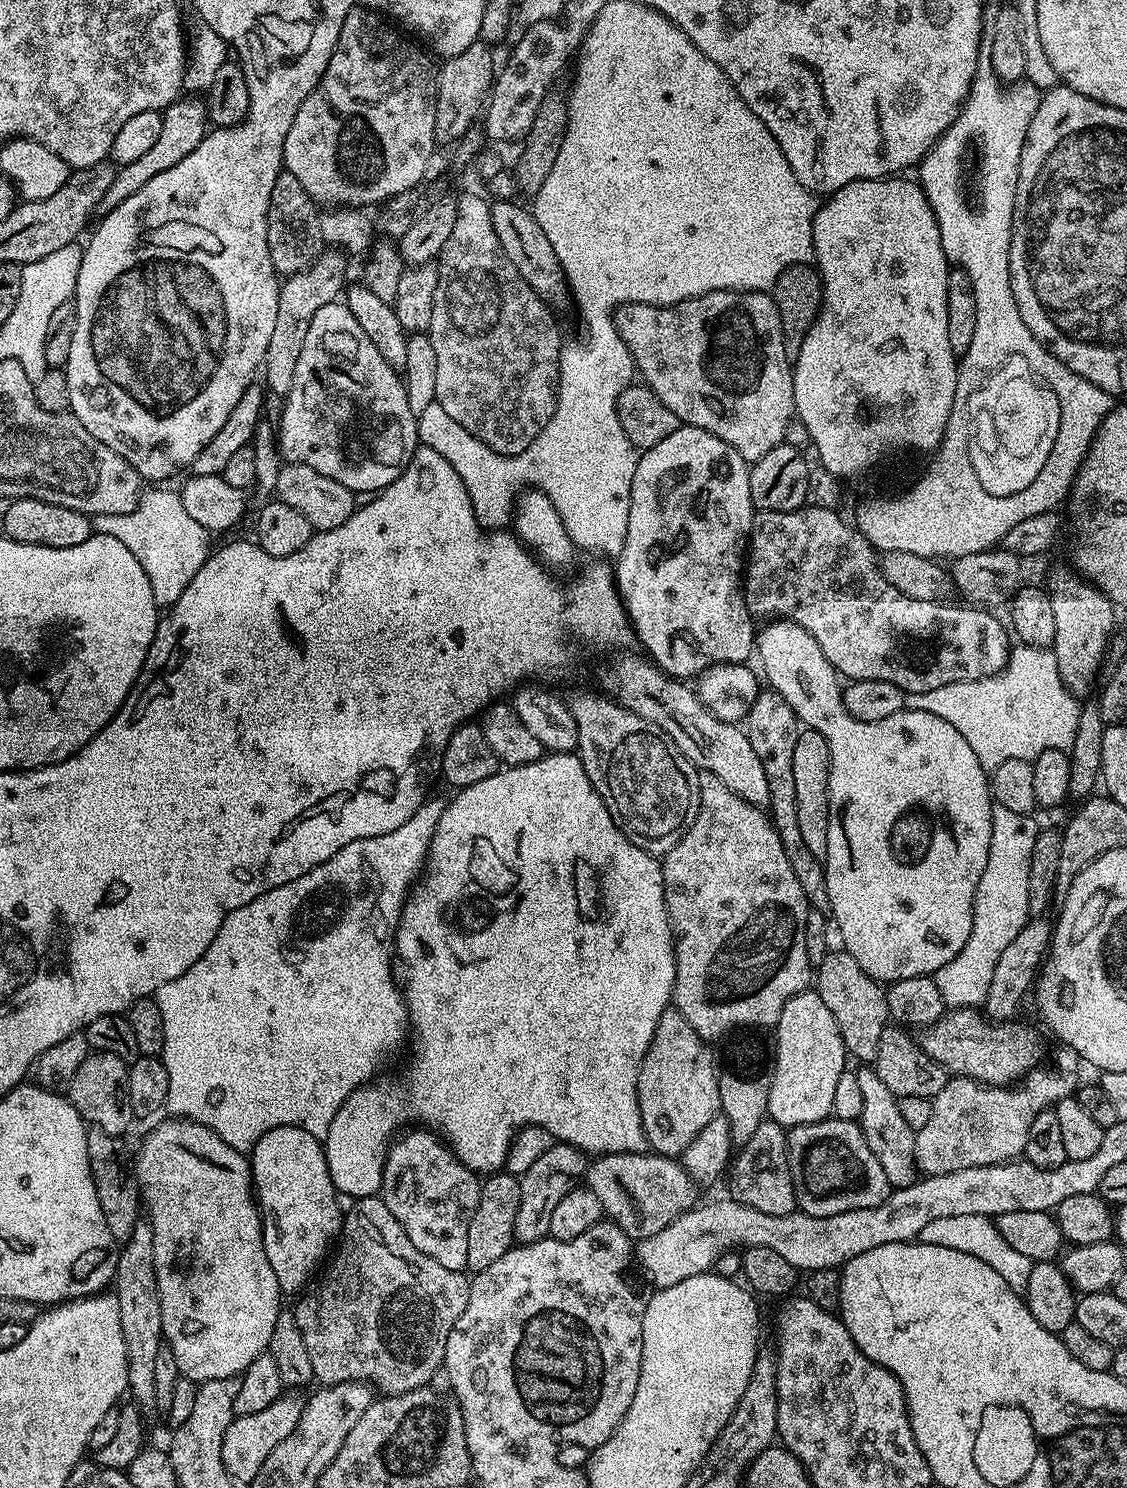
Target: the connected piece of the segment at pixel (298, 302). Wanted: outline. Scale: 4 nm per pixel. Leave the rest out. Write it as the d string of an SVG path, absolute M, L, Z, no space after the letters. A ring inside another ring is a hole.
M324 250L311 266L300 273L289 275L281 283L278 294L278 315L274 321L274 330L270 333L270 346L266 346L262 365L262 380L264 376L263 383L271 395L273 392L274 395L280 396L279 398L287 397L290 386L294 382L294 370L298 367L298 358L302 358L302 342L306 342L306 334L310 331L310 318L314 318L314 314L318 314L318 310L322 310L322 306L337 303L339 296L336 295L339 292L341 295L345 291L346 279L344 280L344 275L348 272L347 262L349 263L345 253L339 250Z

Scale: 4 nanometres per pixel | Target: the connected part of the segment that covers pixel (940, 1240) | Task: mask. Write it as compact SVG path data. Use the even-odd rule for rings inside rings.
M953 1214L951 1218L934 1218L923 1228L918 1238L919 1243L930 1246L946 1246L946 1250L962 1250L962 1254L974 1254L974 1258L982 1258L990 1266L990 1270L998 1270L1002 1278L1016 1292L1023 1293L1026 1282L1030 1282L1030 1270L1034 1261L1026 1258L1019 1250L1014 1250L998 1232L995 1219L982 1214Z

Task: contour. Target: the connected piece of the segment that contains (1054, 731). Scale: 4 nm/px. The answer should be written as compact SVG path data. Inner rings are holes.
M1027 646L1013 647L1008 654L1008 664L998 674L987 676L981 680L963 680L962 682L954 682L950 686L938 686L938 690L909 692L904 697L904 706L905 709L922 710L926 714L938 714L938 718L950 722L950 726L954 726L954 730L958 730L958 734L962 734L962 738L966 738L966 742L970 742L970 750L974 750L974 754L978 754L978 762L982 762L982 766L986 770L996 768L1007 760L1027 760L1031 762L1035 760L1038 754L1042 754L1042 750L1050 750L1051 748L1071 749L1074 734L1078 730L1078 718L1082 711L1077 697L1073 696L1072 692L1062 682L1062 674L1058 674L1058 658L1055 651L1052 648L1029 648Z

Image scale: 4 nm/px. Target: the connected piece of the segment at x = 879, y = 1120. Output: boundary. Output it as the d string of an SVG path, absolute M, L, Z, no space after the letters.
M857 1067L855 1074L862 1089L862 1114L858 1123L866 1138L866 1146L870 1146L870 1150L878 1158L882 1174L886 1174L893 1189L910 1186L918 1179L916 1133L910 1126L906 1126L906 1121L898 1110L898 1098L882 1082L882 1078L878 1078L875 1067Z

